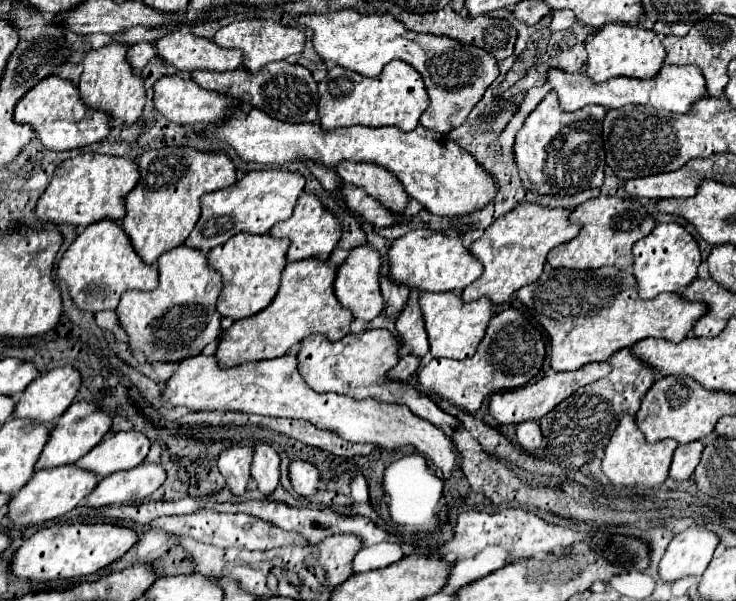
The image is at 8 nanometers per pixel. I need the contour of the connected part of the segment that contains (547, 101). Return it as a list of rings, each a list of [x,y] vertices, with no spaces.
[[[550,90],[516,134],[514,156],[524,186],[536,194],[578,194],[588,188],[598,188],[604,182],[606,166],[602,144],[604,114],[604,106],[584,106],[576,112],[564,112],[556,92]]]

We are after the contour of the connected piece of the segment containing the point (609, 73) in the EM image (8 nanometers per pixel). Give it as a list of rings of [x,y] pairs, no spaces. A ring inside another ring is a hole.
[[[608,24],[602,30],[598,30],[598,34],[594,34],[590,40],[586,40],[584,46],[588,50],[586,74],[594,82],[606,82],[616,76],[650,80],[660,72],[666,58],[666,50],[660,38],[652,30],[644,30],[644,28],[628,26],[628,24]]]

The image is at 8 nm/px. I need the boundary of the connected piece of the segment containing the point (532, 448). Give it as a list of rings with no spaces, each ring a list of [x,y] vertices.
[[[526,420],[526,422],[520,422],[516,424],[516,440],[518,444],[522,446],[524,452],[528,454],[534,454],[540,444],[542,444],[542,432],[540,432],[540,424],[536,420]]]

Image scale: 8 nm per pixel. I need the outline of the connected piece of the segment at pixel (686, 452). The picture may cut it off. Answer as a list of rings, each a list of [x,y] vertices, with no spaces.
[[[700,440],[688,442],[688,444],[678,444],[678,448],[674,452],[672,466],[670,466],[670,476],[674,480],[692,478],[692,470],[696,470],[696,466],[700,462],[702,448],[704,448],[704,444]]]

